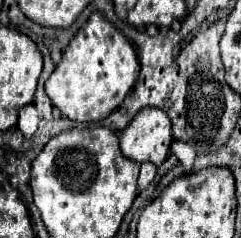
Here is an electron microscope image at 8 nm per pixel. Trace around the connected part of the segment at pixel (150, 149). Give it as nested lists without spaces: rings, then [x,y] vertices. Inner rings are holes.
[[[141,109],[123,129],[121,153],[135,163],[161,165],[169,155],[173,141],[171,121],[163,109]]]

